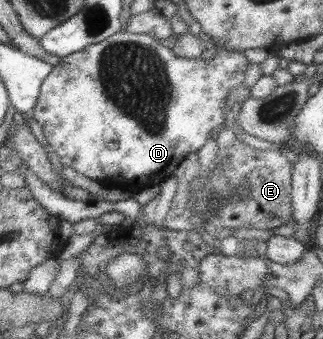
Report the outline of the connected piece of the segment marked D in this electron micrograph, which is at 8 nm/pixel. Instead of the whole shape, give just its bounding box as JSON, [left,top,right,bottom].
[30,29,249,195]

